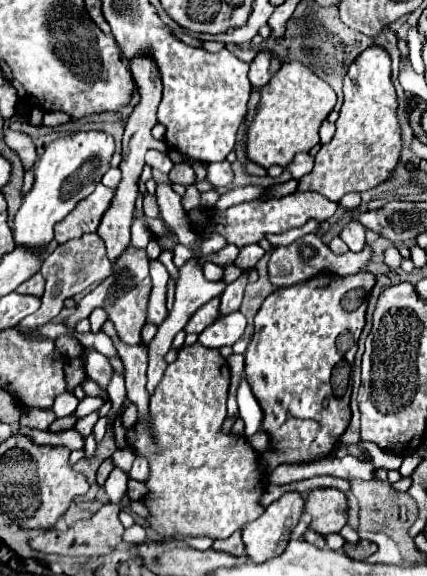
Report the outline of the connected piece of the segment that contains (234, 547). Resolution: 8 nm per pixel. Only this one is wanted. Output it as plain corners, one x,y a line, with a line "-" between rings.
236,531
232,537
228,539
216,539
214,545
212,545
216,551
222,551
222,553
230,553
234,557
240,557
244,555
244,543
242,543
242,533

